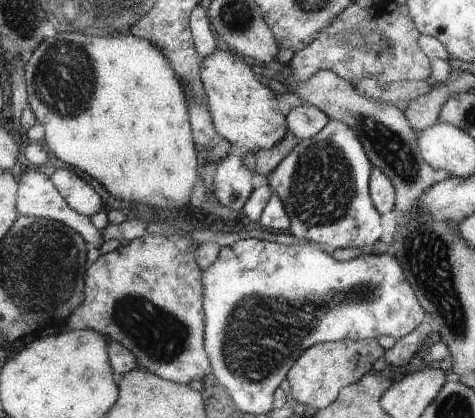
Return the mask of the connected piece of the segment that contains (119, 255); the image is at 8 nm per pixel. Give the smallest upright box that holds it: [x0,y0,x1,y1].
[67,233,213,385]

